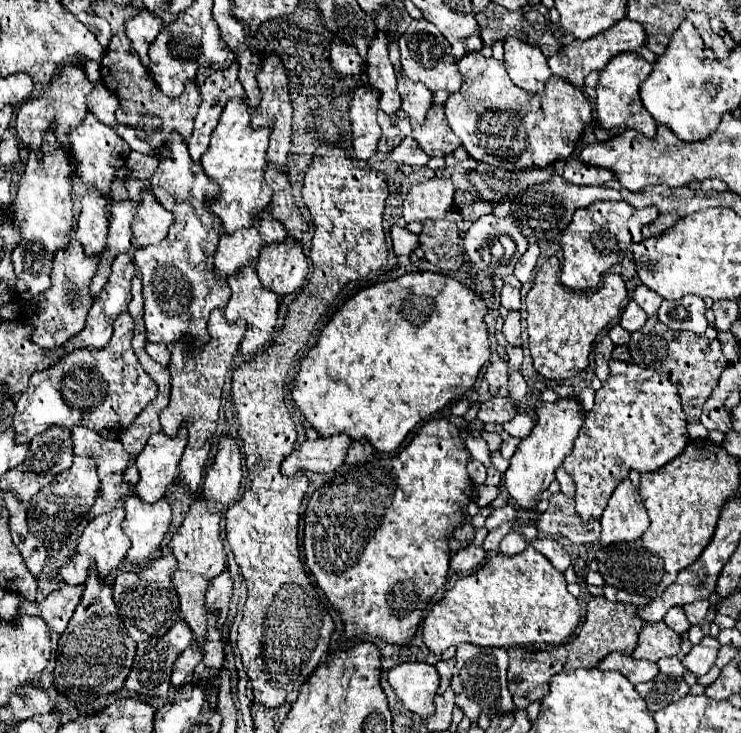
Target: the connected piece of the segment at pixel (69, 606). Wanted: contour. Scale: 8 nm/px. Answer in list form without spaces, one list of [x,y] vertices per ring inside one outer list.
[[[62,585],[60,589],[50,593],[50,597],[44,603],[24,601],[22,607],[20,607],[20,615],[24,615],[24,613],[38,615],[46,621],[46,625],[52,631],[62,633],[66,629],[70,617],[74,615],[74,609],[80,603],[80,597],[82,597],[82,587]]]

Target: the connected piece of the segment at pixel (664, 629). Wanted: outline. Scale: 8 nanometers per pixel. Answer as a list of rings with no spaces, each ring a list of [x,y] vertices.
[[[648,623],[642,625],[638,635],[638,645],[632,651],[634,659],[658,661],[662,657],[672,657],[680,651],[680,637],[670,631],[666,623]]]

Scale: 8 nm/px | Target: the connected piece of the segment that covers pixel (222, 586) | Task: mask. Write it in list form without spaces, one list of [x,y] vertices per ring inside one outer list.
[[[226,569],[222,575],[212,579],[212,583],[208,587],[208,593],[206,593],[206,609],[228,607],[230,597],[232,597],[232,575]]]

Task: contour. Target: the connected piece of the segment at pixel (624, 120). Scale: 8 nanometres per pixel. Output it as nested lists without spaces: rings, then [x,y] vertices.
[[[622,53],[614,57],[602,71],[596,83],[596,123],[602,129],[626,128],[635,129],[646,137],[652,139],[657,133],[657,123],[648,115],[640,101],[640,83],[650,75],[652,65],[644,61],[638,53]]]

